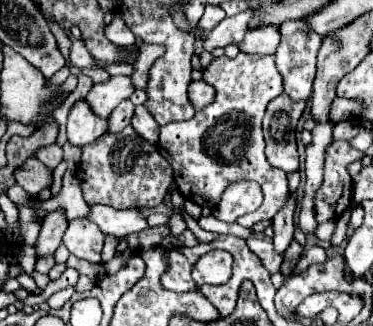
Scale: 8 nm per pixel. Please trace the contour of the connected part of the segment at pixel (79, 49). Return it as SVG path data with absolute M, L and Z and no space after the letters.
M68 34L71 40L70 56L69 60L73 66L79 66L82 68L96 68L96 63L94 58L87 51L85 44L81 40L74 38L72 34Z

